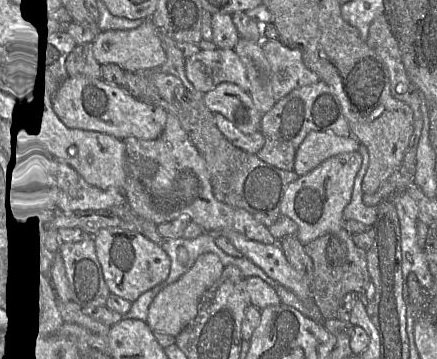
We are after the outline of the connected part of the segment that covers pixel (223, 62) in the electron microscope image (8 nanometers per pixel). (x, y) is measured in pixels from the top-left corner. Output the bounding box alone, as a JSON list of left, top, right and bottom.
[185,49,249,93]

